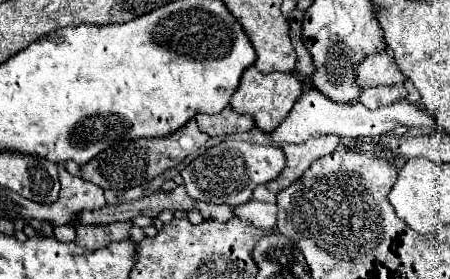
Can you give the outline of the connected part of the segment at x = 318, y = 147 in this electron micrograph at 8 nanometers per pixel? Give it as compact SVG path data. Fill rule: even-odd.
M319 136L315 140L307 140L303 144L283 144L283 152L287 158L287 164L283 168L283 172L279 174L279 178L271 180L267 184L267 188L271 192L281 192L283 188L287 188L291 182L295 182L313 160L317 160L319 156L331 154L337 146L339 138L337 136Z

